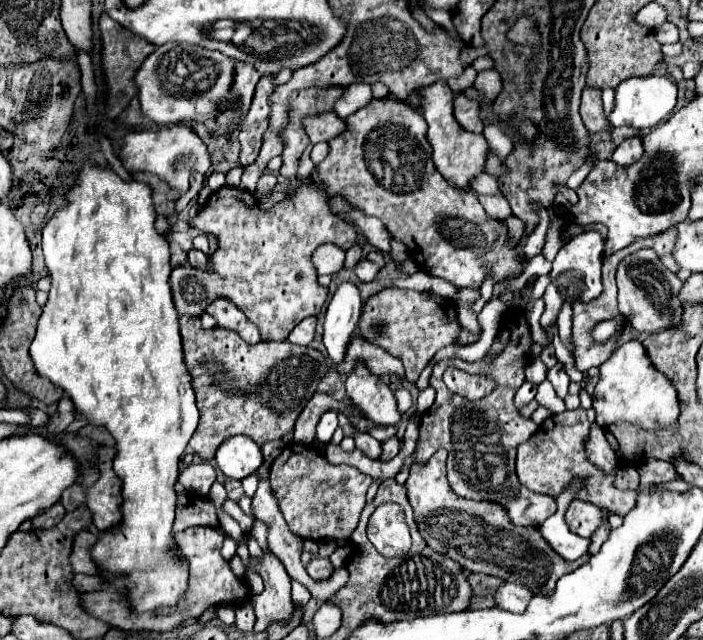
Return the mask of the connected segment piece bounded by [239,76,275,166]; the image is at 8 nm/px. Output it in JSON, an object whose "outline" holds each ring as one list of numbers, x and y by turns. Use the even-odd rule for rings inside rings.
{"outline":[[263,76,257,84,253,104,251,104,249,114,245,116,245,122,243,122,241,132,239,132,239,140,241,140,239,162,243,166,253,164,255,158,259,156,261,136,267,130,267,124,269,124,269,112,271,112,269,98,271,98,273,90,275,90,273,76]]}

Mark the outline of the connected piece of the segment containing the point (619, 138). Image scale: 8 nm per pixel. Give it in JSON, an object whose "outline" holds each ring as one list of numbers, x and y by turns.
{"outline":[[613,128,613,132,611,132,611,138,613,138,613,142,619,146,623,140,627,140,627,138,639,138,641,134,639,134,639,130,637,128]]}

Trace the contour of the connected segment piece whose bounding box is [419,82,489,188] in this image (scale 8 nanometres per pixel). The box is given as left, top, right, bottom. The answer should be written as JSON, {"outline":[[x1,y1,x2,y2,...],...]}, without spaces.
{"outline":[[435,82,419,92,421,98,421,110,423,116,429,124,427,130,427,140,431,142,433,148,433,162,437,170,451,182,451,186,457,188,467,188,471,180,483,172,487,154,489,154,489,144,483,134,471,134,467,132,453,116,453,92,447,86,447,82]]}

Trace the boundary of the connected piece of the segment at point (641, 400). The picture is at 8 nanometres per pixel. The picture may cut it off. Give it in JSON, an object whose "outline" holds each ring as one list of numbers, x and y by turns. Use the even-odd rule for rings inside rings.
{"outline":[[639,340,625,342,619,346,613,356,603,362,601,376,593,392,593,408,597,412,597,424,607,428,615,422,631,422,645,430,675,428,679,418,679,400,673,384,663,376,649,360,643,344]]}

